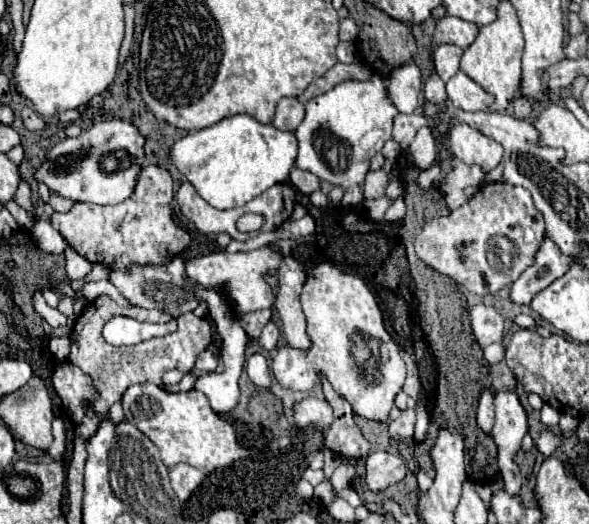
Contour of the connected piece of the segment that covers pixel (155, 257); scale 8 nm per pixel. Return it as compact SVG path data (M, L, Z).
M158 165L142 169L134 193L110 207L92 203L74 203L68 213L54 213L54 229L92 263L104 263L112 269L124 269L132 263L160 265L178 255L188 243L190 235L172 221L172 177Z

